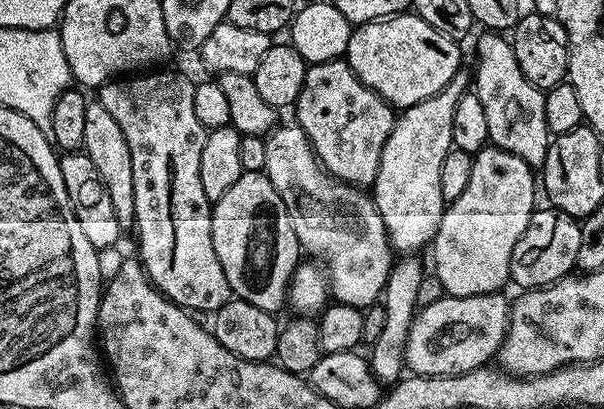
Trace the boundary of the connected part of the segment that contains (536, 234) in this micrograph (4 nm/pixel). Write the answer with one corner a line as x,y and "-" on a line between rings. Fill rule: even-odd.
553,206
539,207
530,216
528,226
516,242
510,259
510,280
519,284
519,289
547,288
571,275
576,268
576,254
580,251
582,225
568,213

